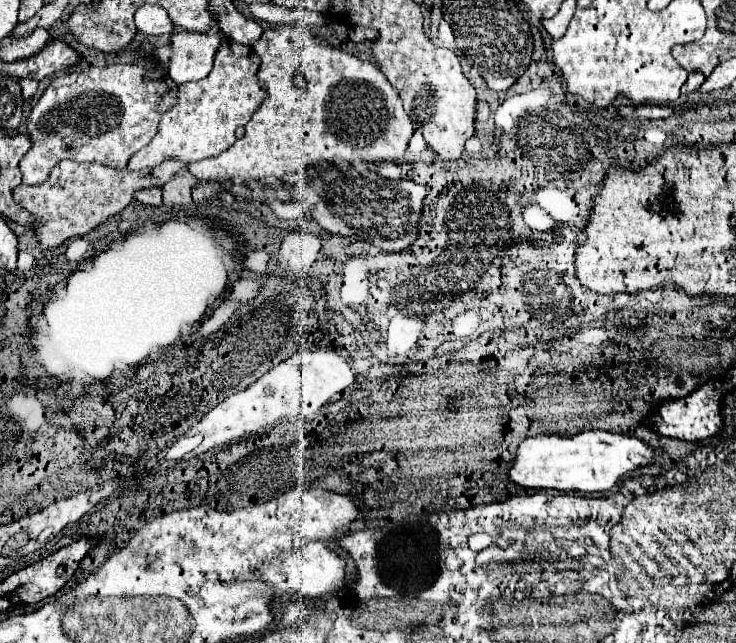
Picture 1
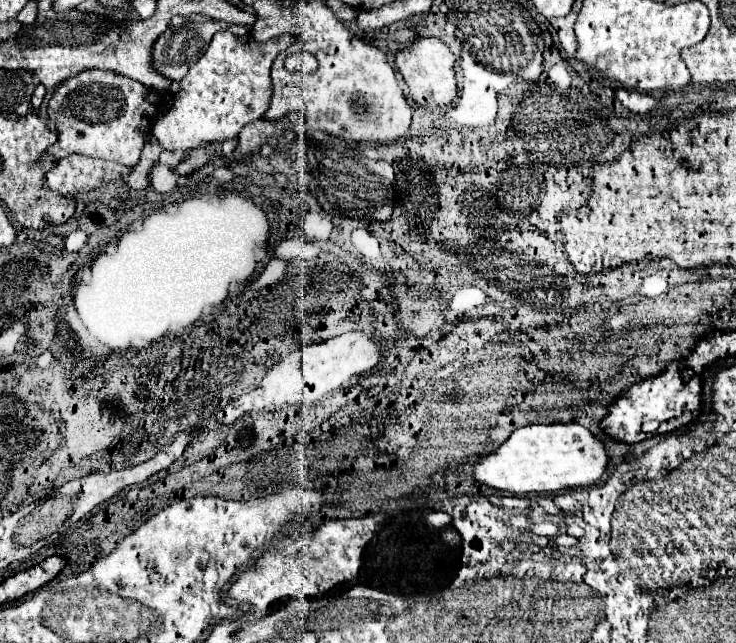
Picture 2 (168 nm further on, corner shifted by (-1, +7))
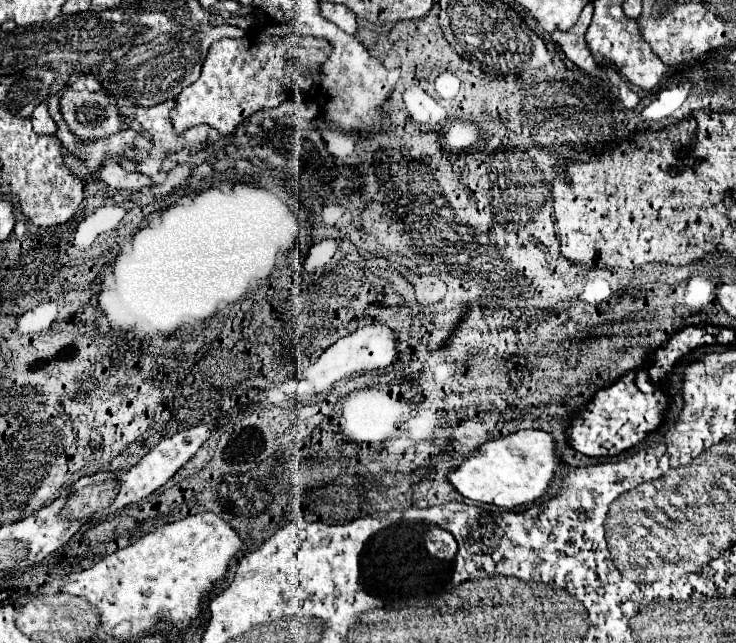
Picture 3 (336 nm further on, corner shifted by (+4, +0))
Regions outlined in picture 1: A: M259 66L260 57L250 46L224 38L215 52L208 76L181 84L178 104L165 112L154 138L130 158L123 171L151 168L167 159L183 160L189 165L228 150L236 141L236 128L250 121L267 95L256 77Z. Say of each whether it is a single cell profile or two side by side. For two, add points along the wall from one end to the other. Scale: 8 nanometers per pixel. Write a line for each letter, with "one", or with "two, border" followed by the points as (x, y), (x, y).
A: one

